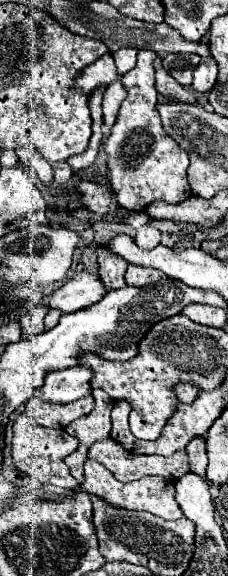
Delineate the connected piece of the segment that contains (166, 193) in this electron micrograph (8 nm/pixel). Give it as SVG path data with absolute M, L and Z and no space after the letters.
M138 51L136 68L124 74L120 80L128 92L120 106L120 114L112 132L104 144L106 150L106 182L112 188L116 202L126 210L140 212L154 200L164 200L170 204L180 204L190 198L192 190L186 178L188 154L168 138L162 130L158 116L158 94L154 88L154 52Z

